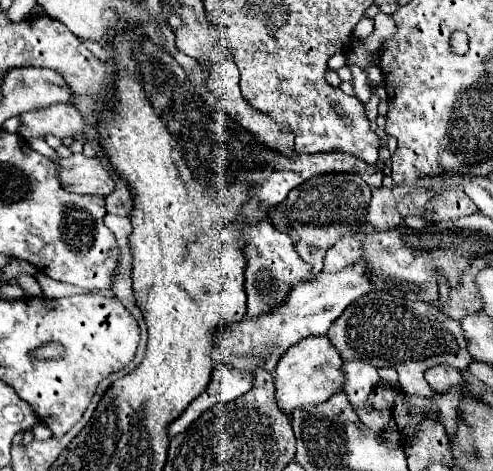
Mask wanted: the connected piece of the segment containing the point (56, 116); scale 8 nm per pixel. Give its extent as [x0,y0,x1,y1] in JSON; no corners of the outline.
[17,104,85,142]

